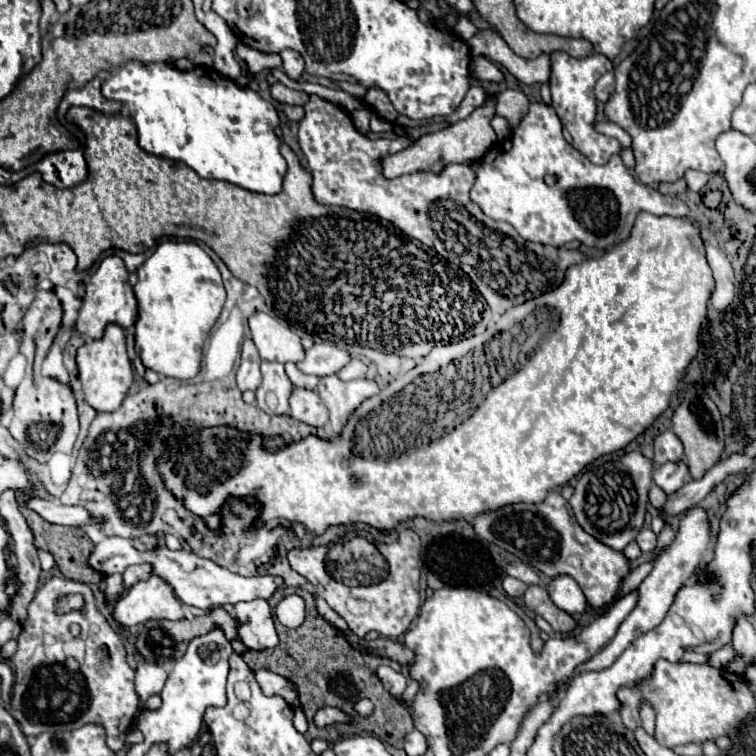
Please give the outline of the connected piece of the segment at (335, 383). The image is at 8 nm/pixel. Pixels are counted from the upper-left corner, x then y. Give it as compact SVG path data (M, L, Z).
M324 376L316 386L318 396L330 410L330 426L340 434L348 416L370 396L378 394L378 384L370 378L342 382L338 376Z

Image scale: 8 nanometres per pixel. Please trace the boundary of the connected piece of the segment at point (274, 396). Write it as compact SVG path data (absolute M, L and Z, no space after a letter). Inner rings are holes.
M262 362L262 384L256 390L258 408L266 414L288 414L288 398L292 382L284 372L284 364Z

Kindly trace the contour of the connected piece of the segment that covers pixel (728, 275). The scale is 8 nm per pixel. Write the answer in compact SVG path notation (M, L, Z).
M706 242L706 258L708 258L708 264L712 266L714 280L716 280L716 290L710 298L710 304L716 310L724 312L736 300L736 276L726 254L716 244Z

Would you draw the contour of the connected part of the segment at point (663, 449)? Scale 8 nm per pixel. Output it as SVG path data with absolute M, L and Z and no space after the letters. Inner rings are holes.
M662 432L654 440L654 462L656 464L666 464L666 462L682 462L684 460L684 446L680 440L670 432Z

